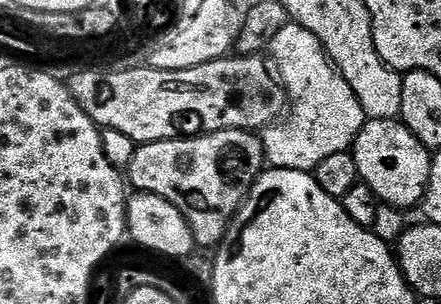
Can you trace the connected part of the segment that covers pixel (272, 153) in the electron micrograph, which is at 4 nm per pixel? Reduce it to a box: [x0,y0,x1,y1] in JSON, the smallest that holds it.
[263,22,366,173]

